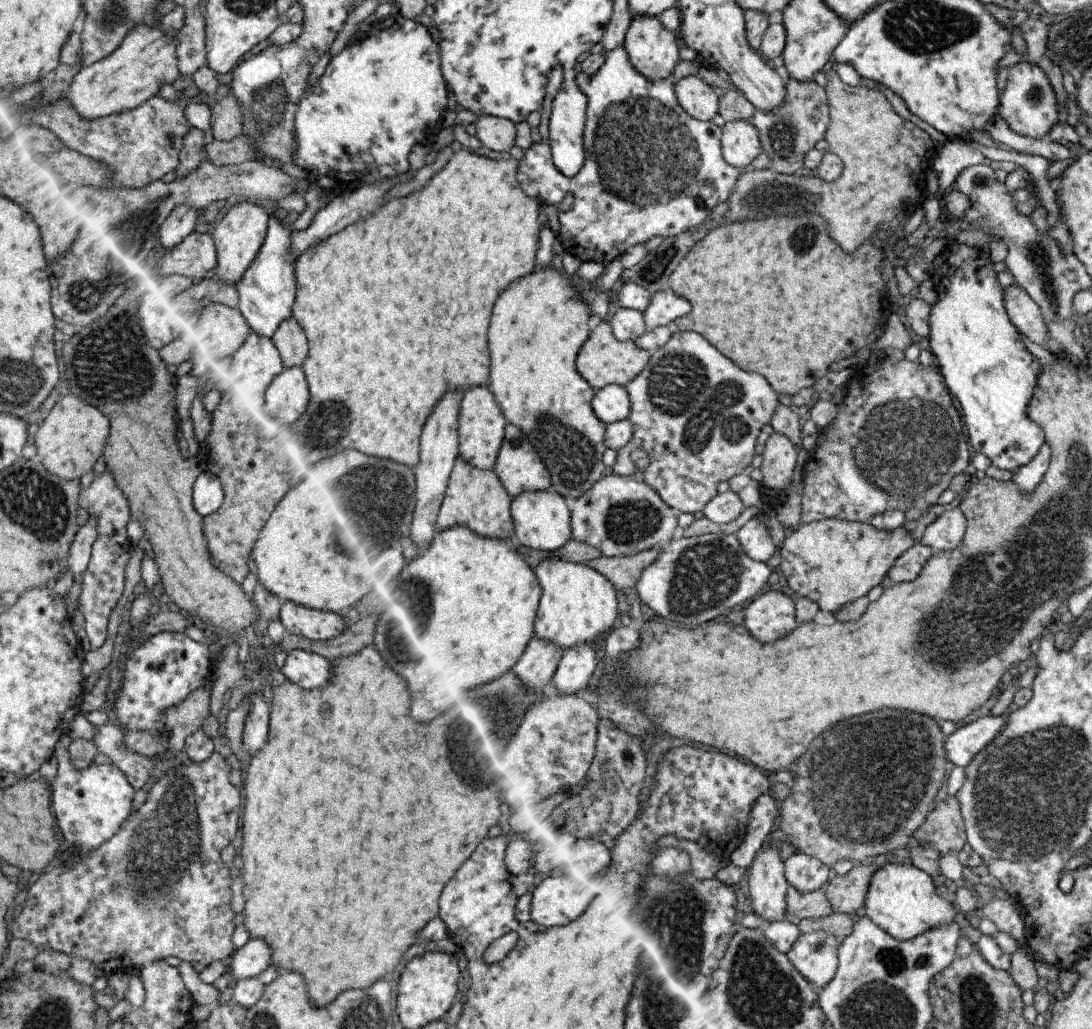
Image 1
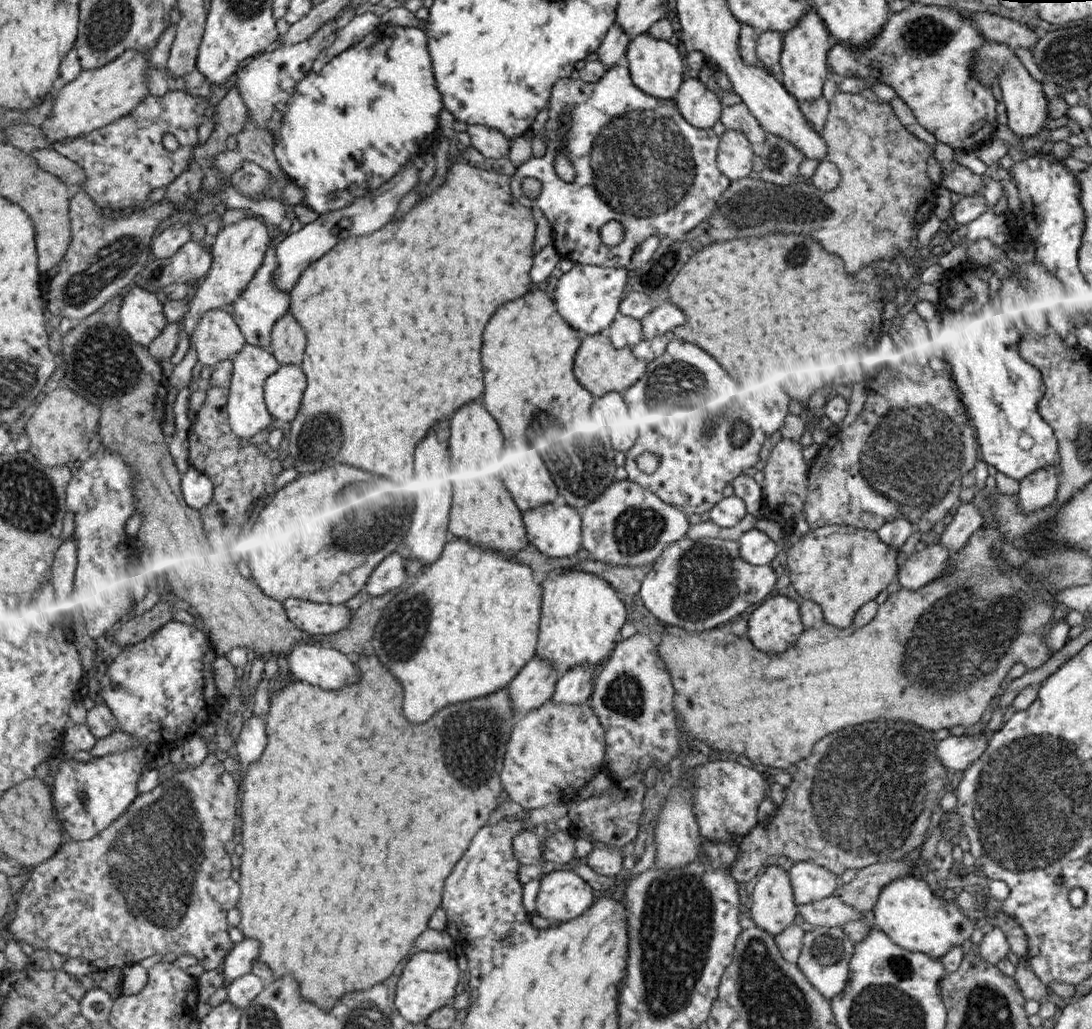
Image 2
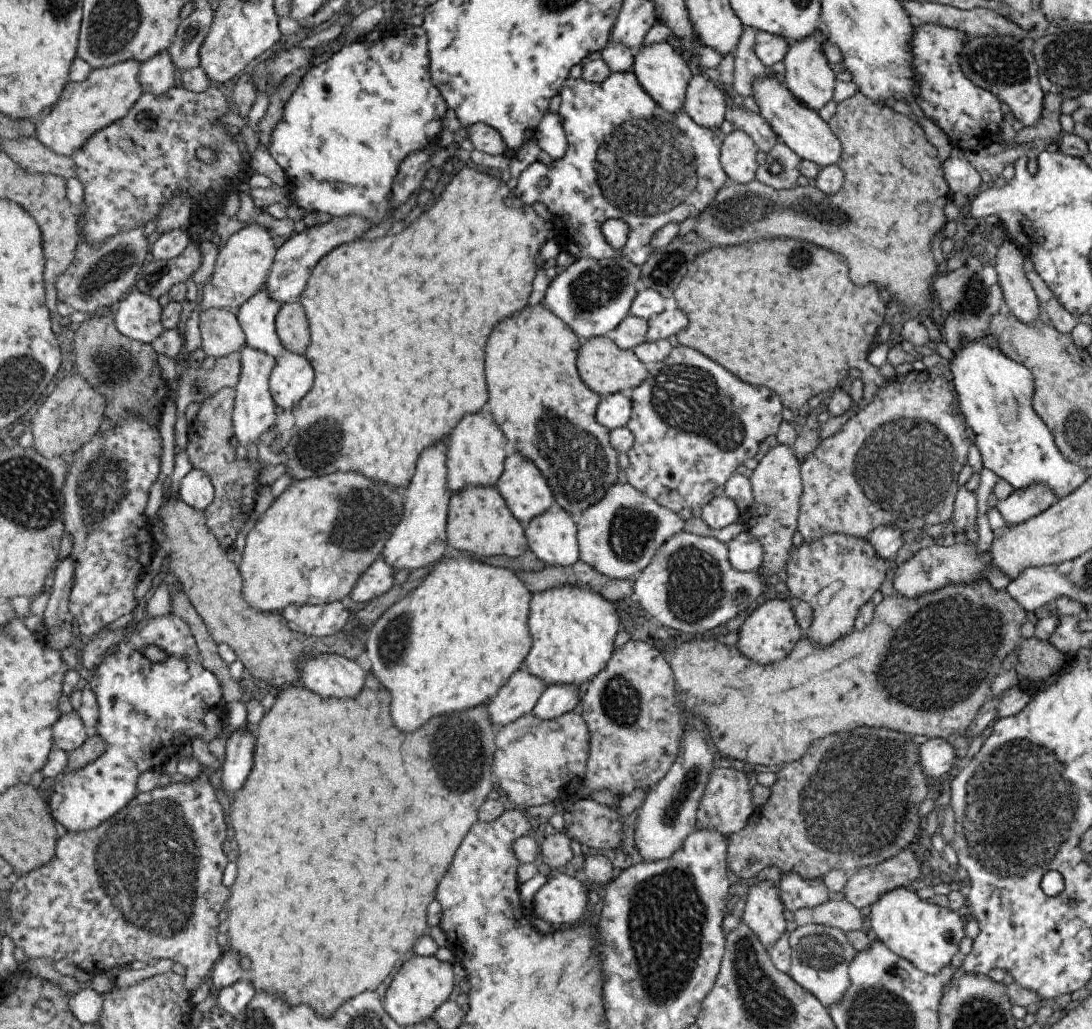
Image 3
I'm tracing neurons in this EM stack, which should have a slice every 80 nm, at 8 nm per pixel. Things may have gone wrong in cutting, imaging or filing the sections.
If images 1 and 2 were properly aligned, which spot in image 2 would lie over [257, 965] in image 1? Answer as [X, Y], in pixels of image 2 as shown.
[258, 958]

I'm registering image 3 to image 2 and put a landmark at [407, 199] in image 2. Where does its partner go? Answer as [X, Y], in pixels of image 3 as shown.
[412, 197]

